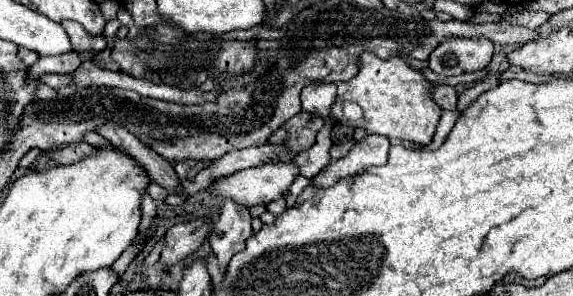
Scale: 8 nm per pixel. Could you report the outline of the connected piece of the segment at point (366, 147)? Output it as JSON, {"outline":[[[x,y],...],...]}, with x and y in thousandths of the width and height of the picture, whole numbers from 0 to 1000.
{"outline":[[[640,456],[630,476],[620,476],[606,530],[578,544],[571,571],[564,571],[546,618],[553,632],[581,632],[595,598],[620,591],[630,571],[647,557],[672,557],[675,544],[675,470],[665,456]]]}

